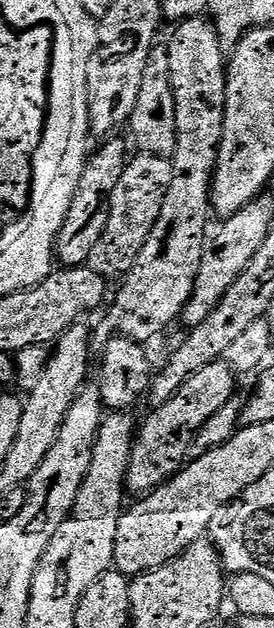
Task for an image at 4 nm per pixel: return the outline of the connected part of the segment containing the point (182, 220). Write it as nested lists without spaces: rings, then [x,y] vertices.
[[[207,16],[191,17],[173,29],[176,30],[166,42],[166,48],[178,123],[178,147],[170,159],[174,179],[162,203],[158,223],[154,223],[154,231],[150,231],[146,239],[146,247],[138,251],[134,267],[123,278],[124,286],[116,293],[116,302],[107,306],[108,314],[100,321],[104,339],[129,337],[131,341],[149,343],[172,324],[176,325],[191,299],[198,263],[202,263],[208,213],[210,217],[212,175],[216,172],[216,156],[224,126],[228,82],[226,49]]]

